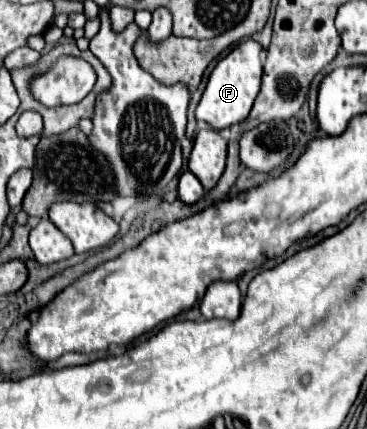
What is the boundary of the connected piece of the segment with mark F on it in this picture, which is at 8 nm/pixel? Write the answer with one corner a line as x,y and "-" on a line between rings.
246,39
240,45
236,45
224,59
220,59
218,65
214,67
208,85
202,93
202,99
196,107
196,119
206,121
216,131
242,123
248,117
254,99
260,91
260,79
262,79
262,45
252,39

